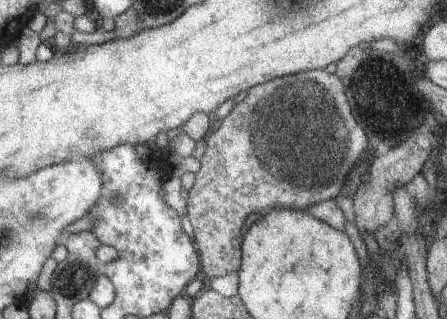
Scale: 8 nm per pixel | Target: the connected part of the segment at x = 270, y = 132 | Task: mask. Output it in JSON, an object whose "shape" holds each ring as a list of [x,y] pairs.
{"shape":[[[308,70],[300,75],[274,79],[274,83],[251,87],[248,97],[218,124],[205,138],[207,148],[187,197],[187,215],[193,227],[194,243],[202,250],[203,278],[209,279],[240,271],[244,239],[242,227],[250,213],[276,205],[282,209],[305,211],[315,203],[335,199],[340,189],[346,187],[346,179],[350,179],[354,163],[358,163],[366,151],[374,153],[376,145],[370,141],[370,133],[364,133],[364,129],[354,121],[342,81],[334,75],[334,71],[327,70]]]}

